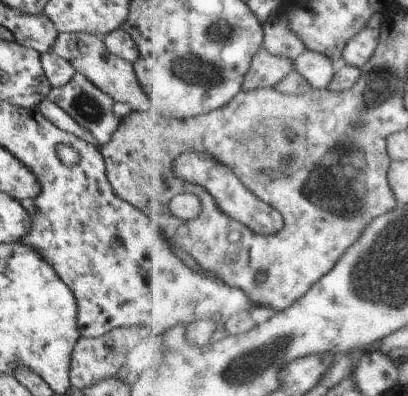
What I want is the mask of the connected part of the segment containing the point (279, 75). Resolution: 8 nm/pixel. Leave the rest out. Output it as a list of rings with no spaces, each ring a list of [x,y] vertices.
[[[260,47],[251,59],[251,69],[248,71],[247,79],[243,81],[241,91],[252,92],[259,88],[275,88],[295,69],[294,60],[276,56],[267,47]]]

